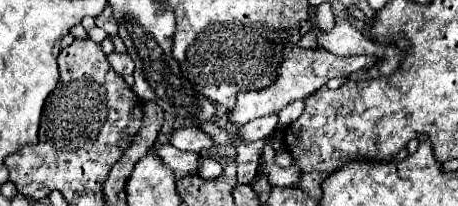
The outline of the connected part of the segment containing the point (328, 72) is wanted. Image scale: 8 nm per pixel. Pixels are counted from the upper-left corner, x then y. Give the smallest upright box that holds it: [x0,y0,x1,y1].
[231,45,379,125]

